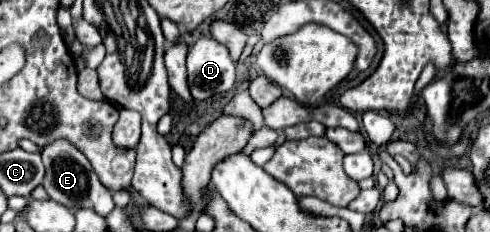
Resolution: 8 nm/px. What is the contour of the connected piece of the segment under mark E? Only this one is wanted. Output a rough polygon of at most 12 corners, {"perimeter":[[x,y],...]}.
{"perimeter":[[67,140],[41,150],[43,186],[69,210],[113,210],[111,192]]}

